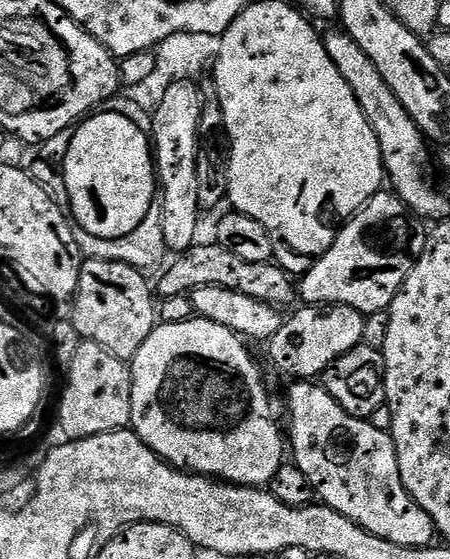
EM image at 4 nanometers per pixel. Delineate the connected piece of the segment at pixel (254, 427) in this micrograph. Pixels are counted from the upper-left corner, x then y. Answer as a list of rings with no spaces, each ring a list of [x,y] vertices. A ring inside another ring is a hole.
[[[194,318],[187,322],[175,322],[174,324],[158,323],[153,332],[139,346],[137,353],[131,361],[133,373],[133,385],[131,386],[131,418],[129,423],[132,431],[138,438],[151,449],[158,458],[165,460],[175,468],[192,472],[199,476],[212,476],[214,480],[223,480],[227,484],[239,484],[250,488],[259,488],[268,485],[275,478],[275,470],[279,470],[287,460],[287,444],[283,439],[283,428],[277,425],[273,417],[273,408],[269,405],[269,392],[265,389],[265,380],[253,361],[253,356],[248,352],[246,341],[236,336],[227,326],[219,326],[215,322],[207,322],[200,318]]]

